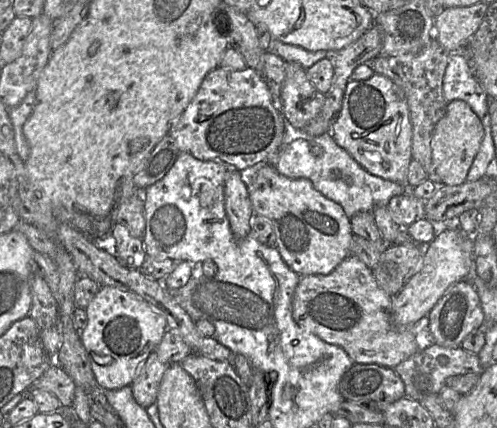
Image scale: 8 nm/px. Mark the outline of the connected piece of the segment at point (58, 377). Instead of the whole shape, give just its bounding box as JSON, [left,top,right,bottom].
[25,363,76,407]

